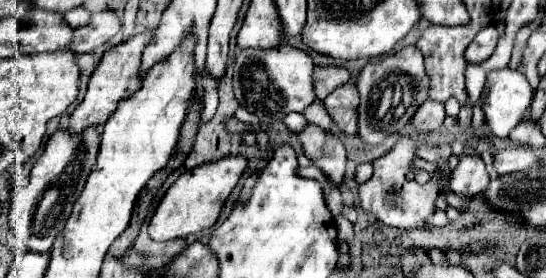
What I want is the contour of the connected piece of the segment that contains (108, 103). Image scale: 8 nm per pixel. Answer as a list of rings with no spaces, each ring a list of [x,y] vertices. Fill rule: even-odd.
[[[147,30],[141,34],[135,34],[133,38],[129,38],[127,42],[121,42],[117,46],[113,46],[111,50],[105,52],[101,64],[97,66],[97,70],[93,72],[91,80],[89,80],[89,90],[85,100],[73,110],[71,114],[71,122],[69,122],[69,130],[71,132],[81,132],[89,126],[99,126],[103,124],[109,114],[113,114],[113,110],[117,108],[119,100],[131,98],[143,84],[143,76],[141,76],[141,58],[143,58],[143,50],[149,42],[153,42],[155,32]]]

